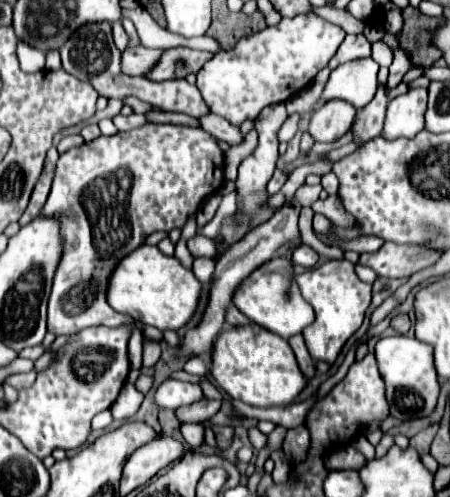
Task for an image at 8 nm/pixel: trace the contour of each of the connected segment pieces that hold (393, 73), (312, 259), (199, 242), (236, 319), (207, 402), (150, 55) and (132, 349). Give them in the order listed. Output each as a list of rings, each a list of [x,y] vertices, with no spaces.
[[[396,47],[394,49],[394,61],[392,61],[392,65],[390,65],[390,77],[388,77],[388,87],[392,89],[392,87],[396,87],[400,81],[402,81],[402,77],[406,75],[406,71],[410,71],[414,65],[412,65],[412,61],[408,59],[408,53],[402,49],[402,47]]]
[[[300,245],[298,249],[294,249],[292,253],[292,261],[294,265],[302,265],[302,267],[314,267],[318,263],[318,253],[308,247],[308,245]]]
[[[200,233],[194,235],[192,239],[188,239],[186,247],[188,247],[188,251],[190,251],[194,257],[200,257],[200,255],[212,257],[212,255],[216,255],[216,247],[214,247],[212,239],[208,239],[208,237],[200,235]]]
[[[234,305],[226,307],[226,325],[234,327],[234,325],[246,325],[246,323],[248,323],[248,317],[244,317]]]
[[[202,399],[198,403],[192,403],[188,407],[176,409],[176,419],[180,423],[204,423],[208,421],[216,411],[220,409],[220,401],[214,399]]]
[[[134,47],[126,49],[122,53],[122,73],[126,75],[146,75],[150,67],[156,65],[156,59],[160,59],[164,51],[162,49],[146,49],[146,47]]]
[[[134,329],[130,345],[128,345],[128,355],[130,355],[130,367],[132,369],[140,369],[142,367],[142,333],[138,329]]]

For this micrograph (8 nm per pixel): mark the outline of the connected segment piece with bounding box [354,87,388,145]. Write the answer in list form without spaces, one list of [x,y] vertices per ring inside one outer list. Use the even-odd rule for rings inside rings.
[[[380,87],[376,97],[356,117],[354,139],[360,145],[364,145],[366,139],[374,139],[376,135],[382,133],[384,119],[386,119],[386,107],[388,107],[388,99],[384,95],[384,87]]]

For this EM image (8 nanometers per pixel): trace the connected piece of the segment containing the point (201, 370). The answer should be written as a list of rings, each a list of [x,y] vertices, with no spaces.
[[[192,357],[186,361],[184,371],[190,375],[206,375],[206,363],[200,357]]]

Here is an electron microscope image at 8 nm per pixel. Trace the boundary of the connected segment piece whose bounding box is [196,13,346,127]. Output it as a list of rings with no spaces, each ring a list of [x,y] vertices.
[[[318,15],[284,17],[278,25],[252,33],[228,51],[218,51],[196,73],[196,87],[208,109],[222,115],[232,125],[242,125],[246,119],[254,121],[268,105],[284,103],[294,93],[298,95],[322,71],[338,51],[346,33],[324,21]]]

